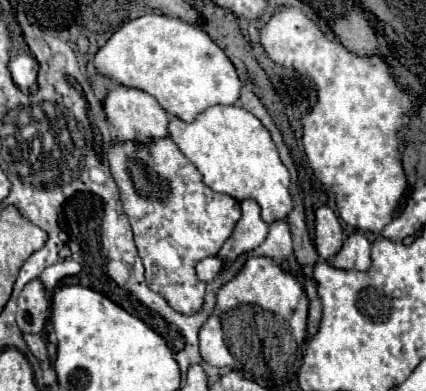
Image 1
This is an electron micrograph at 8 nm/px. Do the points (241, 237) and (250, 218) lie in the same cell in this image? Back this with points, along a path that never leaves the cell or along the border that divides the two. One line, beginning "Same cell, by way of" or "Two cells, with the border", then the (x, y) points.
Same cell, by way of (243, 228)

